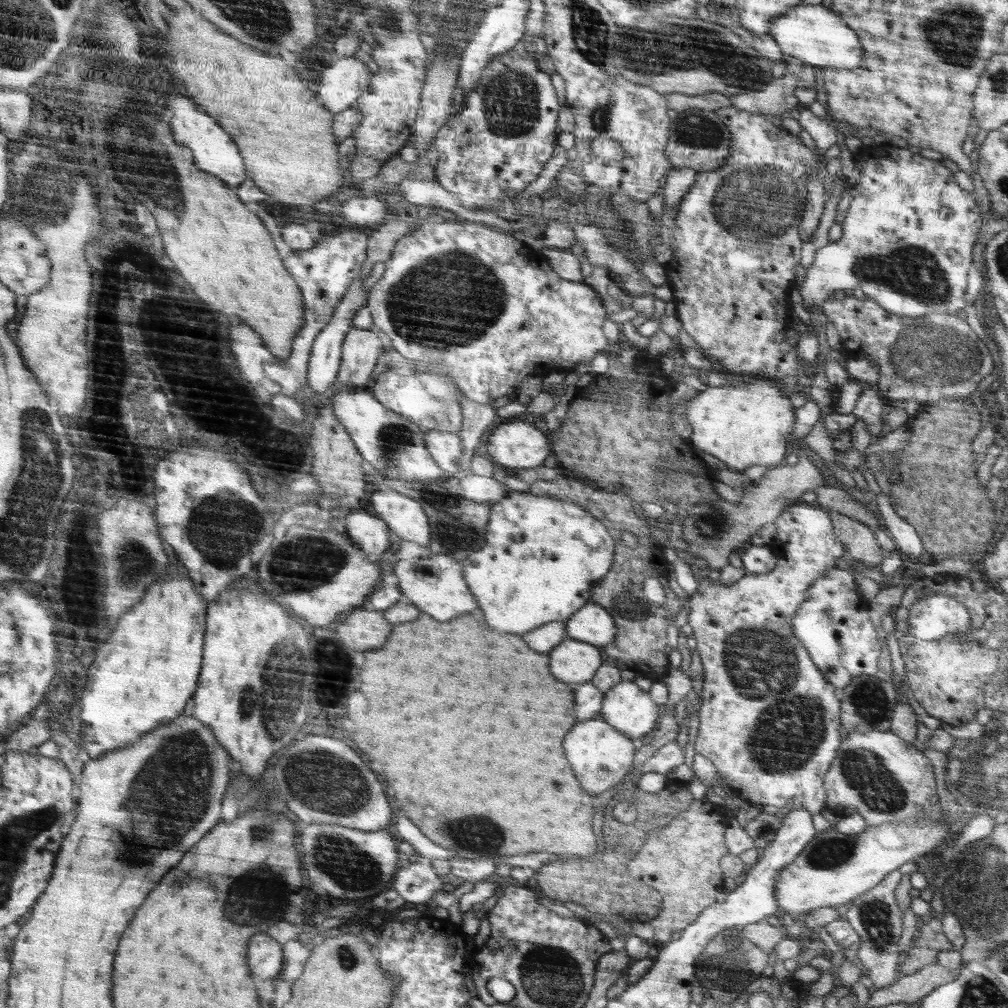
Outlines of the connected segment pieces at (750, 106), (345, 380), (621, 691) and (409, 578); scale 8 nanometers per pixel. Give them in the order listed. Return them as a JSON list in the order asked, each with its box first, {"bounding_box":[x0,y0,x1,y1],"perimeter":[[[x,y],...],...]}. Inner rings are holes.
[{"bounding_box":[730,57,815,117],"perimeter":[[[788,57],[786,72],[780,78],[758,91],[732,95],[730,102],[734,108],[754,115],[773,117],[782,115],[788,109],[800,106],[796,98],[798,88],[815,88],[814,66],[796,57]]]},{"bounding_box":[336,329,382,388],"perimeter":[[[350,329],[341,346],[336,386],[353,388],[356,384],[366,384],[376,368],[380,352],[382,340],[374,330]]]},{"bounding_box":[599,681,663,739],"perimeter":[[[620,681],[605,694],[599,716],[632,739],[654,730],[663,708],[634,681]]]},{"bounding_box":[393,554,480,622],"perimeter":[[[425,554],[419,558],[401,559],[393,566],[393,572],[398,577],[403,599],[416,605],[422,613],[436,616],[436,620],[448,622],[460,614],[464,615],[464,612],[467,614],[480,607],[464,581],[461,561],[451,556]]]}]

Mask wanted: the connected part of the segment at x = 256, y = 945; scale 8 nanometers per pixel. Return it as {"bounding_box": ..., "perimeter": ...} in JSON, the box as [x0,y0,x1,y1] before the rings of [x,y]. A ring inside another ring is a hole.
{"bounding_box":[252,934,286,980],"perimeter":[[[266,934],[252,940],[252,972],[256,972],[256,978],[260,974],[260,980],[270,980],[282,973],[285,964],[286,956],[280,942]]]}

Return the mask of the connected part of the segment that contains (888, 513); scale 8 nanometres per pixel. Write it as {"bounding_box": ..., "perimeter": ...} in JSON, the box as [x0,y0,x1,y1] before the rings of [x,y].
{"bounding_box":[876,491,924,561],"perimeter":[[[881,491],[876,500],[882,518],[886,523],[887,533],[893,540],[896,550],[904,552],[913,561],[918,560],[920,554],[924,552],[924,544],[915,529],[908,522],[899,518],[894,512],[891,499],[884,492]]]}

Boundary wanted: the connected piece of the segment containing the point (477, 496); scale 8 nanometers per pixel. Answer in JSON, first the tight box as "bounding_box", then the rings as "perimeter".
{"bounding_box":[452,475,510,504],"perimeter":[[[463,475],[457,476],[453,481],[458,482],[452,486],[460,490],[464,498],[477,503],[492,504],[507,498],[510,492],[503,482],[498,482],[493,477]]]}

